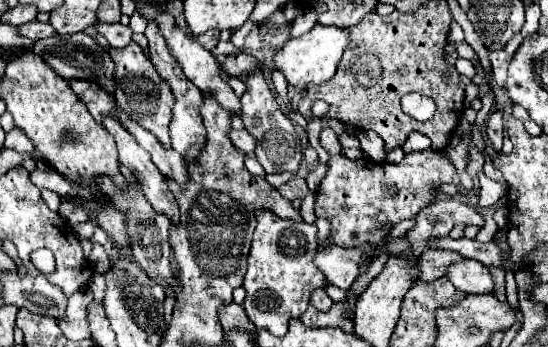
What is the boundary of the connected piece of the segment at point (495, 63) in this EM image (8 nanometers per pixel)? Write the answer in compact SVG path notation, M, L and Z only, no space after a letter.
M518 34L514 40L510 40L510 44L506 44L506 48L502 52L492 52L490 60L492 60L492 74L494 74L494 82L500 88L506 88L506 74L508 74L508 64L512 60L512 56L516 54L516 50L522 44L522 36Z

